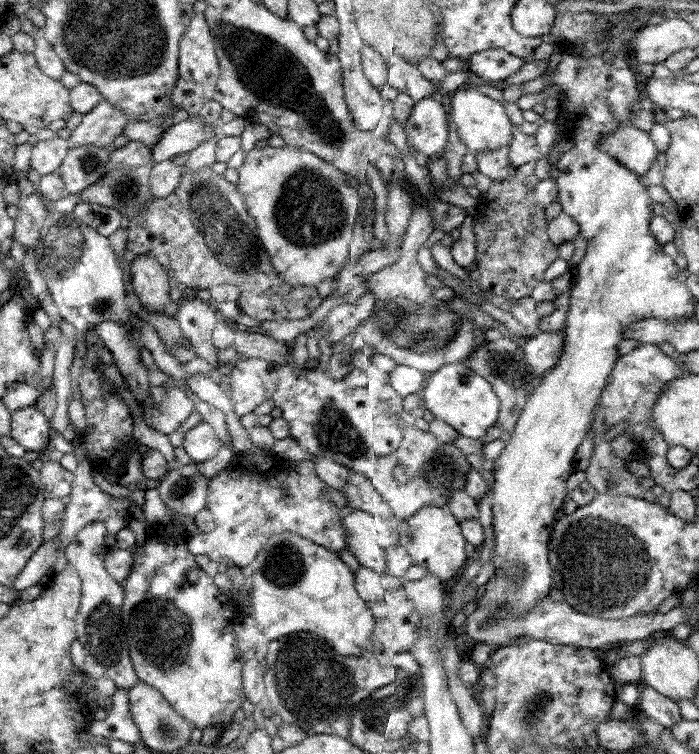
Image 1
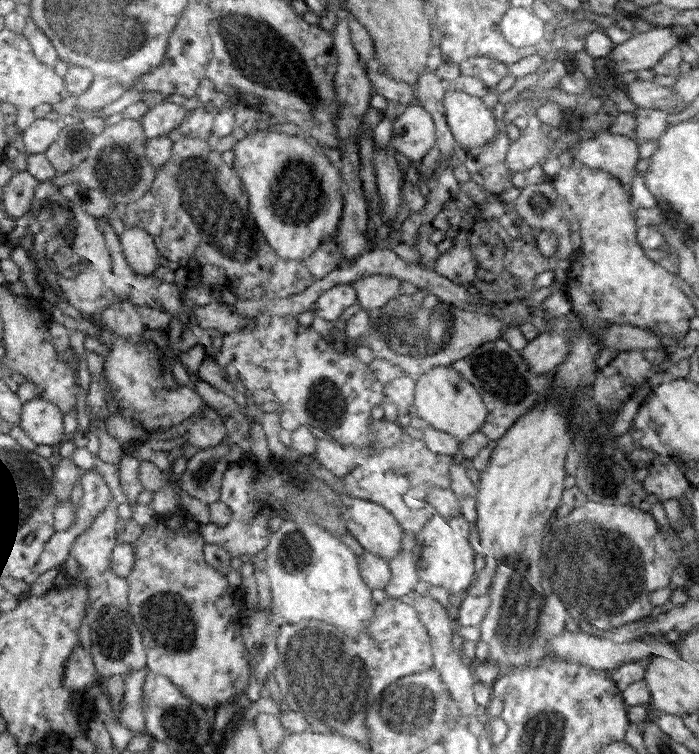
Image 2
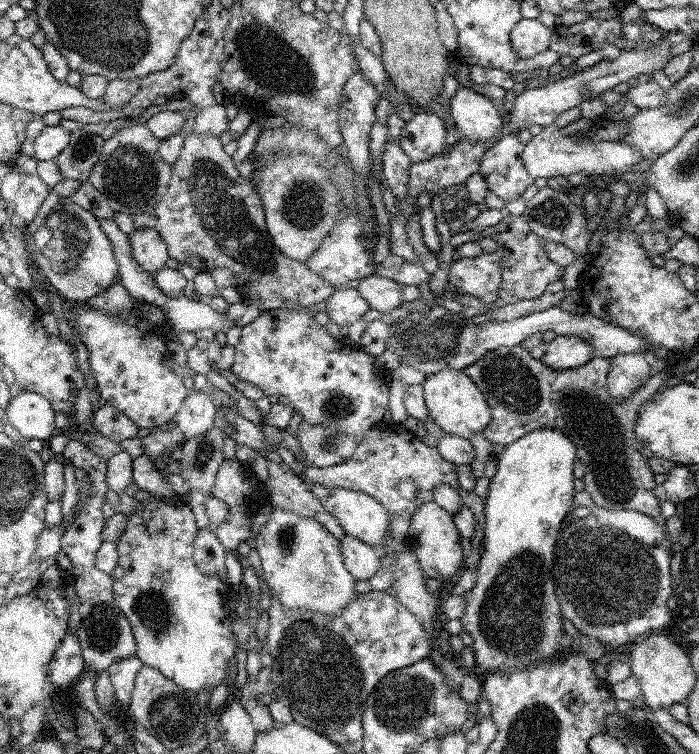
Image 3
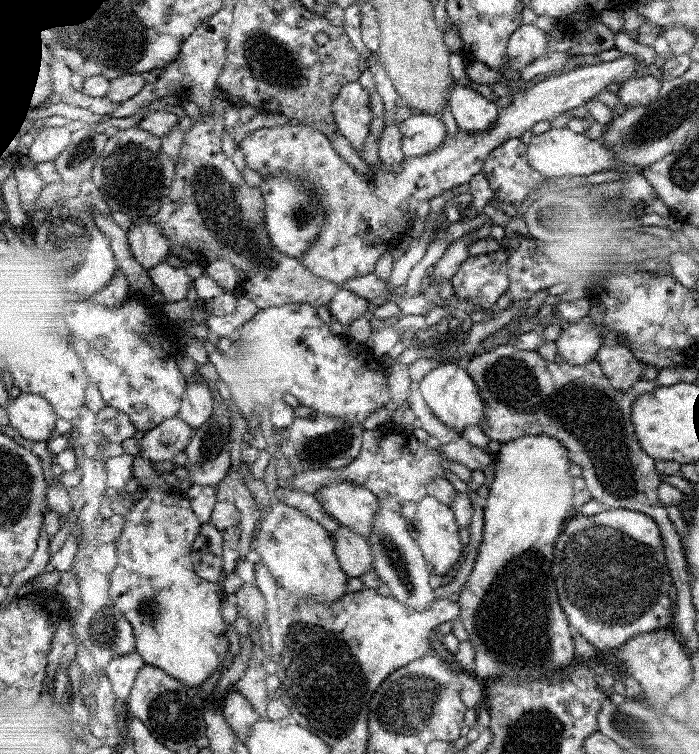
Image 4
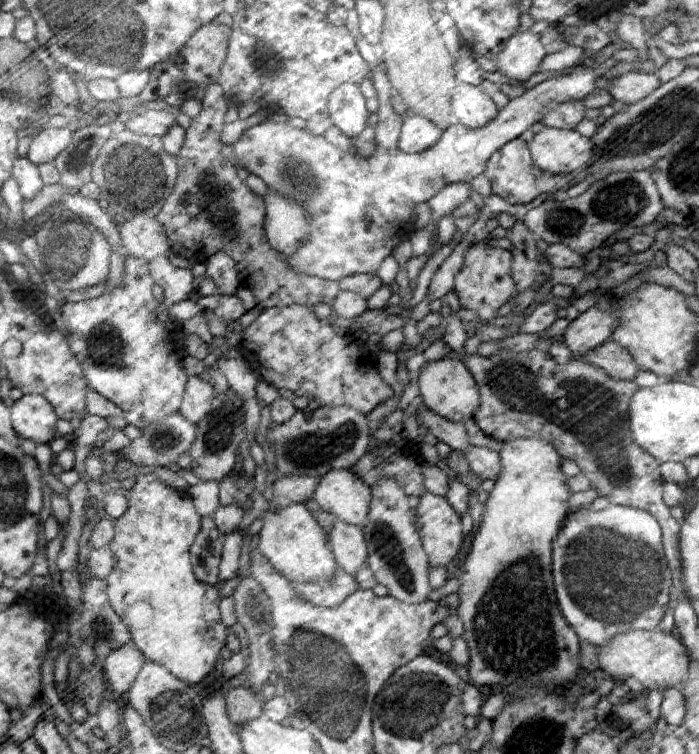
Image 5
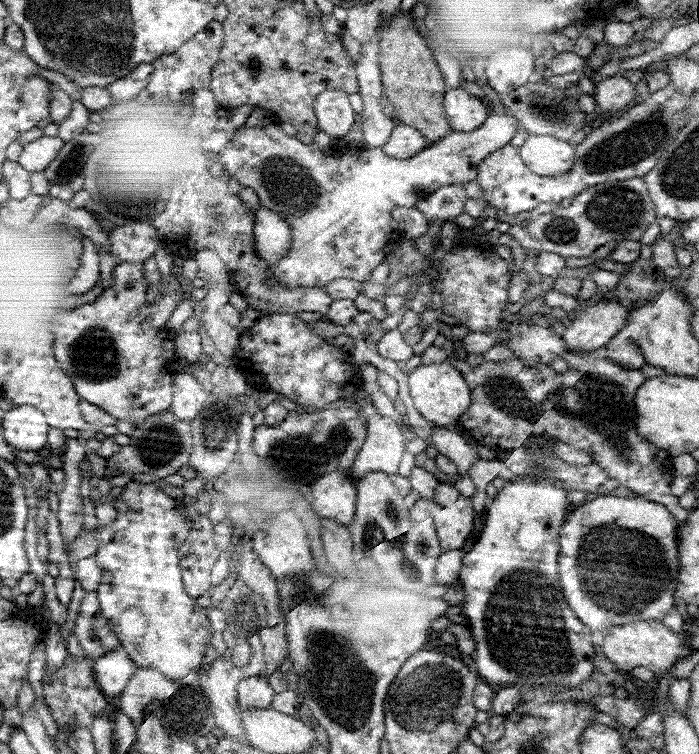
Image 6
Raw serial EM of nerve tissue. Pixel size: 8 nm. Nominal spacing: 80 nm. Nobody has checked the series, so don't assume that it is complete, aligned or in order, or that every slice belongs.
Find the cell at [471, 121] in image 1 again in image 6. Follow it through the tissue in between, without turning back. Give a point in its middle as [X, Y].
[467, 113]

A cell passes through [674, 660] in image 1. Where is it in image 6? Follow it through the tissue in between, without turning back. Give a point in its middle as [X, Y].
[647, 644]

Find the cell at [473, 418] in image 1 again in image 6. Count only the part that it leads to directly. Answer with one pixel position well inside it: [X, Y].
[440, 393]

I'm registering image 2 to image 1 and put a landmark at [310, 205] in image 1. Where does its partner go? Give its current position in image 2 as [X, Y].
[300, 185]

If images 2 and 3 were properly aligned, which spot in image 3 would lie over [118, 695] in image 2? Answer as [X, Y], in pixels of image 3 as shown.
[108, 689]

